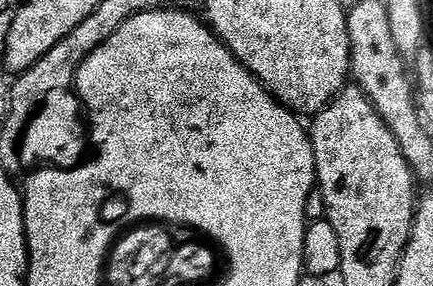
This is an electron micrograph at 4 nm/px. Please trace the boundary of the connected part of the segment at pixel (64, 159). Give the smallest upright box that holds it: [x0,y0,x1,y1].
[16,90,88,175]

